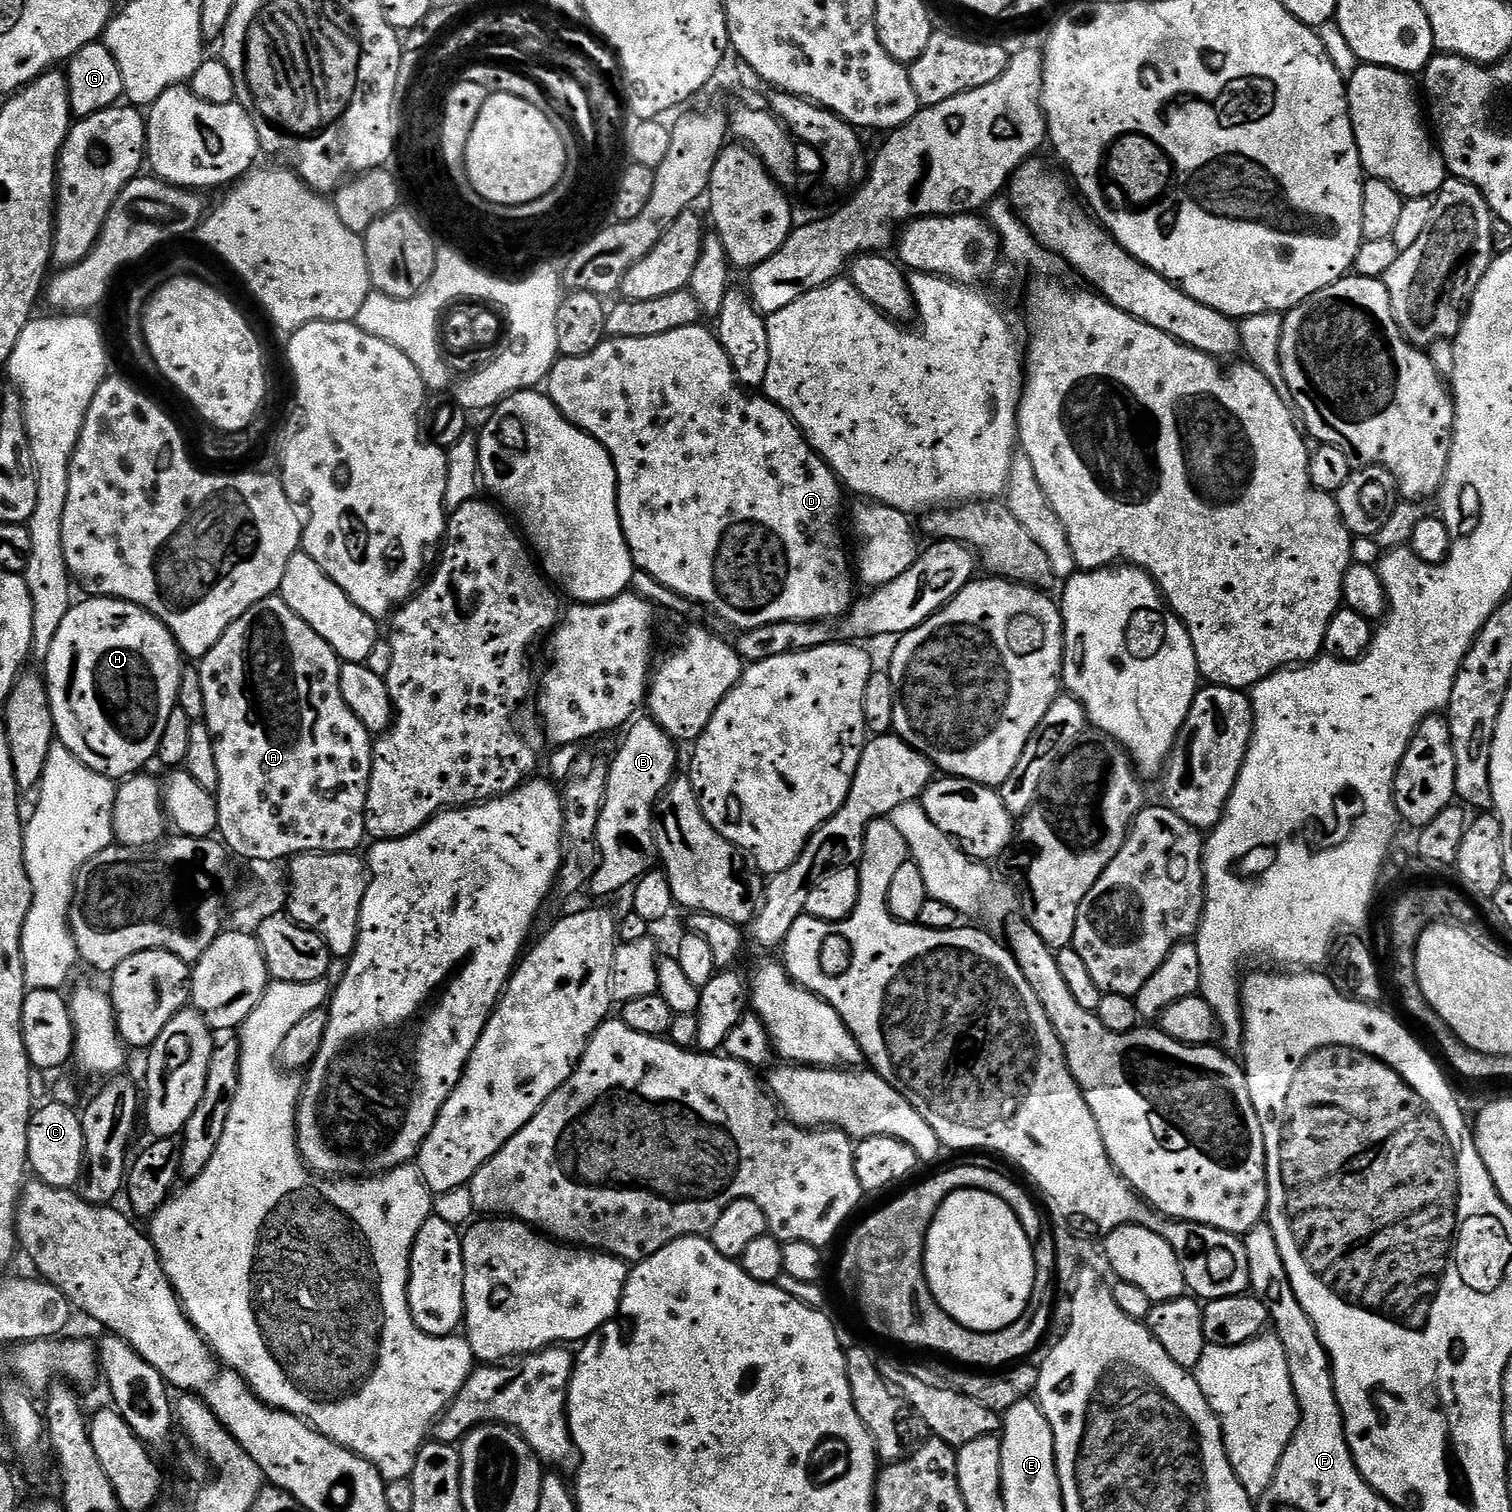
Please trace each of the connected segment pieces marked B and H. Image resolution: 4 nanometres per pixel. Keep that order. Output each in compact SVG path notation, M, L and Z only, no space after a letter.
M637 719L623 733L624 741L616 757L611 757L608 766L608 789L604 795L595 838L601 850L601 865L590 883L590 890L596 896L612 896L623 888L631 889L658 860L654 809L658 797L668 789L668 784L677 775L677 745L653 720L643 719Z
M97 596L84 598L84 601L73 603L72 608L62 618L62 626L58 626L58 634L54 634L54 642L50 642L48 657L42 661L42 675L48 686L50 698L50 710L52 721L56 727L55 739L67 746L90 770L94 770L103 776L109 776L111 780L120 782L125 778L137 775L148 763L156 760L158 742L162 742L162 730L166 730L166 722L170 714L177 708L176 699L180 689L180 679L185 670L182 661L182 653L176 644L176 640L170 634L170 630L154 614L150 614L142 606L132 604L129 600L114 600L111 596Z

